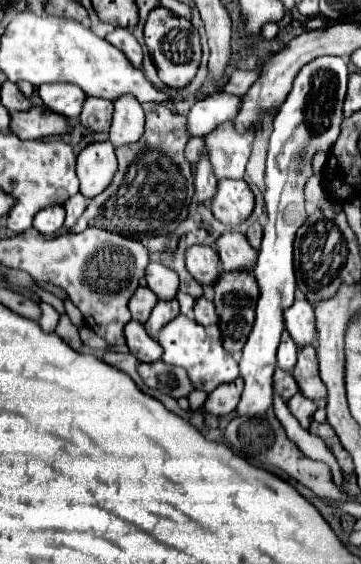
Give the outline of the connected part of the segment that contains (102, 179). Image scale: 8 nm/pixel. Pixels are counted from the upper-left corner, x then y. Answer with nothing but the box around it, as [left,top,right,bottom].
[77,141,117,199]

